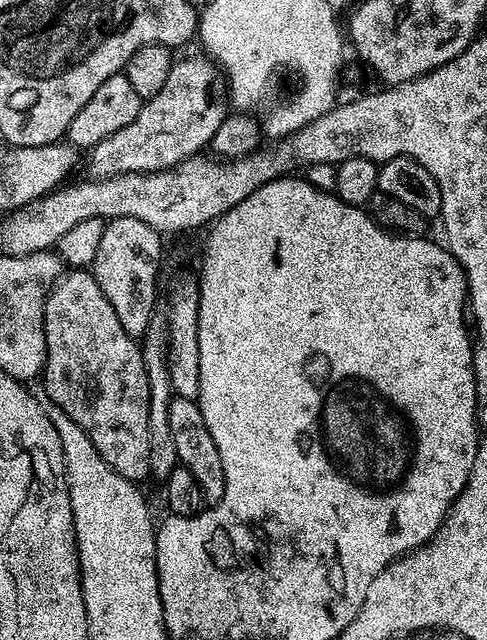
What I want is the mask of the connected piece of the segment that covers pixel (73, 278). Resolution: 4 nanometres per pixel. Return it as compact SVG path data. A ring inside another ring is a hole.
M67 270L57 279L47 293L43 311L43 329L47 347L47 364L41 373L41 381L47 387L46 399L73 418L85 434L89 434L97 452L125 479L143 482L148 476L139 472L143 468L143 452L151 452L151 444L115 444L111 432L107 432L107 404L111 400L135 400L143 416L153 416L149 394L149 378L143 361L143 349L136 337L128 334L117 318L109 298L97 286L94 275L87 270ZM99 416L99 420L95 420Z

